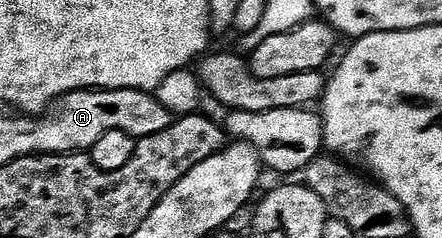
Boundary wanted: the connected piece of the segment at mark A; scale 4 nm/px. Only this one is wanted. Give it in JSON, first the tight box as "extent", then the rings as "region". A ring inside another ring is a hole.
{"extent":[55,89,176,153],"region":[[[84,89],[55,102],[62,109],[62,153],[88,151],[108,131],[124,131],[136,139],[156,135],[176,120],[175,114],[158,101],[153,92],[144,89]]]}

